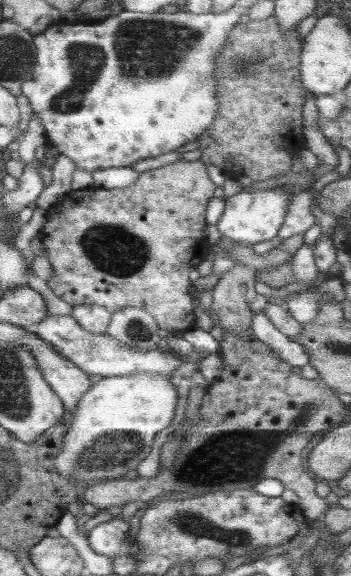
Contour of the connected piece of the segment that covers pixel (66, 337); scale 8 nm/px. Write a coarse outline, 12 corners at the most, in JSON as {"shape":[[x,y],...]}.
{"shape":[[72,315],[34,333],[89,375],[162,374],[186,358],[90,334]]}

